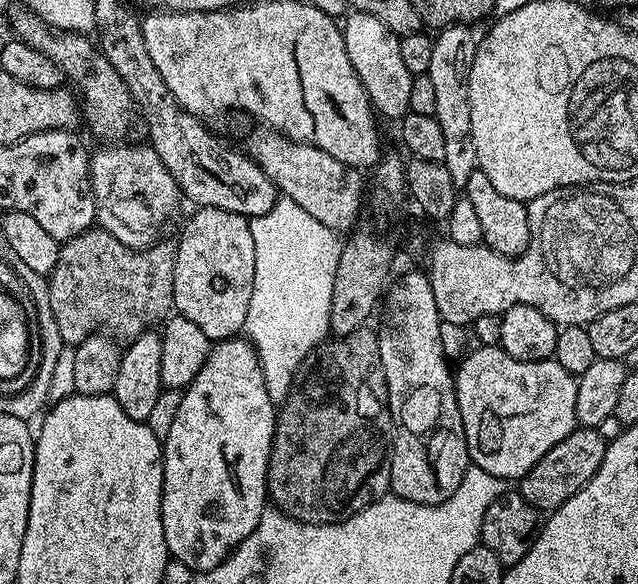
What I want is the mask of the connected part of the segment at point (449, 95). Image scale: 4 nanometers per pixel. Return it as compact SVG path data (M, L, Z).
M450 24L447 28L438 29L433 39L433 58L429 62L427 76L435 87L437 110L435 117L445 137L445 158L441 163L449 170L453 186L457 190L466 189L469 174L479 166L477 146L473 146L473 121L469 115L469 70L473 66L477 36L466 24Z

